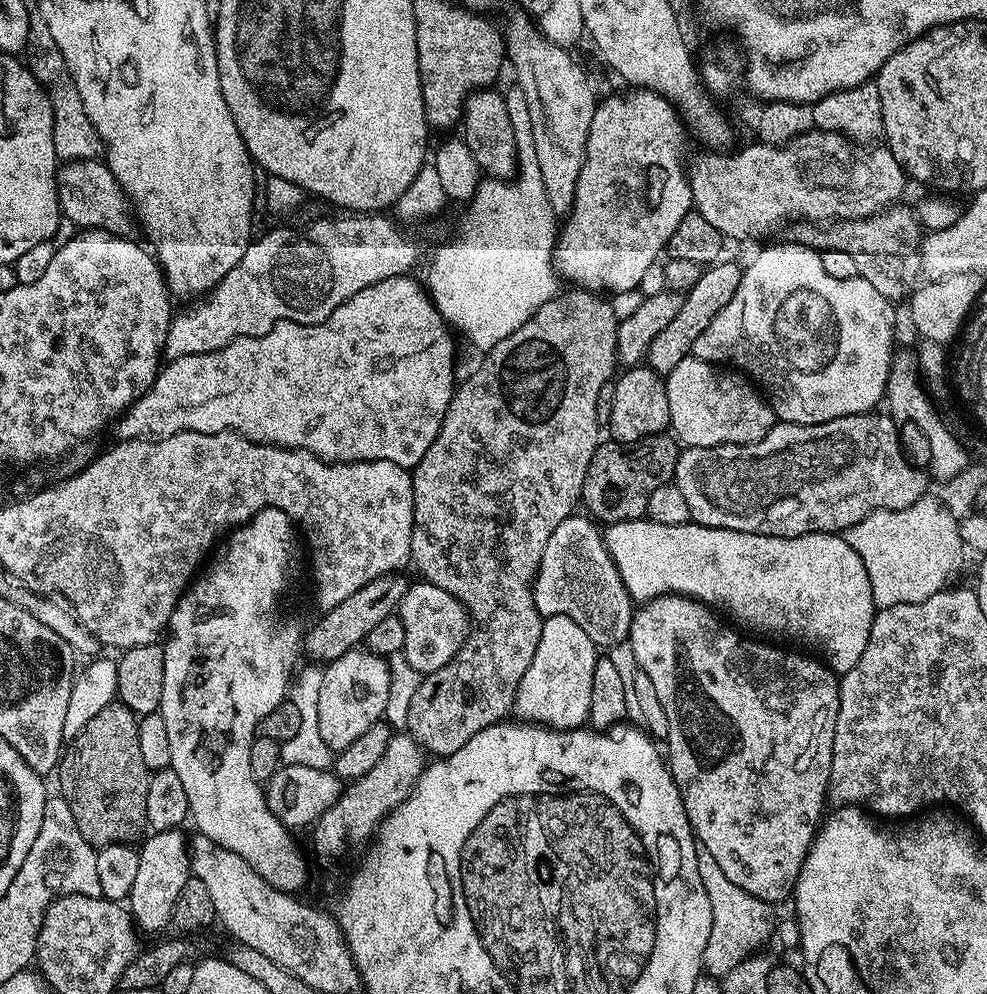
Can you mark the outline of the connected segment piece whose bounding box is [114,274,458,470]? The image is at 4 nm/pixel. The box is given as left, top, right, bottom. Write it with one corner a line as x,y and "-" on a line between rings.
411,275
386,278
382,282
374,282
374,286
366,286
366,290
358,290
354,298
342,302
334,314
330,314
321,324
299,324
293,320
278,322
266,334
261,336
243,336
222,350
214,350
206,354
186,354
177,360
167,361
156,373
156,381
130,405
119,420
115,421
117,441
121,440
161,440
179,432
236,432
257,444
273,444
276,448
295,448
301,452
309,452
329,462
351,462
354,460
385,460
394,462
406,469
413,469
416,463
430,450
434,438
438,438
438,430
446,418
446,410
452,401
452,393
458,387
458,375
452,369
456,360
456,344
452,341
453,333
449,325
440,316
425,285
411,280

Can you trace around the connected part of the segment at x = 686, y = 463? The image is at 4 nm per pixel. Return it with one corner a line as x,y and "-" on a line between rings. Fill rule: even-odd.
873,410
859,412
842,418
834,418
830,422
821,424
785,424
776,422
769,432
752,444
722,444
712,445
709,448
685,447
680,453
676,463
674,482
678,490
686,497
686,506
690,506
690,517
695,523
705,524
708,528
725,528
735,532
749,532
750,534
762,534
763,536
801,536
811,532
835,532
843,533
845,528
862,522
874,510
885,508
886,510
902,510
906,506
914,506
929,491
929,477
923,467
916,467
905,455
905,450
900,443
899,430
892,418
883,411

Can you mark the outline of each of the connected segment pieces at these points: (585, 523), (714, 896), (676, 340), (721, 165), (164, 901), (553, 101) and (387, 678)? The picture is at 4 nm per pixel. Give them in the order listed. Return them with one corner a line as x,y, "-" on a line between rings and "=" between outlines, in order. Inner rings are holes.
587,515
567,516
558,530
550,534
550,542
546,542
546,550
542,550
542,562
536,571
532,594
540,602
544,602
548,595
557,596
564,603
563,611
574,618
598,646
615,646
628,639
634,601
610,558
603,531
597,521
=
703,847
696,851
699,877
706,886
711,906
711,930
703,951
701,969
713,978
723,978
734,966
751,956
768,938
775,933
776,917
769,901
754,898
741,887
734,886
722,874
722,868
=
717,262
701,271
696,285
684,296
678,314
674,314
673,320
658,333
658,338
654,338
654,342
650,342
646,357
647,367
652,368
655,372
666,374
670,370
674,370
674,366
678,366
678,362
682,362
686,357
692,355
692,347
694,342
698,342
702,330
706,330
706,326
710,326
710,322
714,322
714,314
718,314
718,310
722,310
722,306
726,306
726,302
730,302
730,298
734,298
734,290
738,290
741,265
724,263
=
813,130
802,133
783,146
753,142
749,148
735,152
704,154
708,156
698,157
692,168
690,164
687,169
694,211
702,214
702,218
706,218
706,222
710,222
710,226
729,241
760,240
797,221
862,219
895,205
904,192
904,167
887,146
865,146
838,132
=
180,828
152,832
149,840
139,845
138,875
134,878
126,907
141,933
160,932
172,924
174,902
178,902
178,893
186,886
190,875
190,840
182,833
=
515,14
508,20
508,25
503,25
502,31
504,34
504,46
506,49
506,60
512,68
516,71
515,83
522,90
522,93
526,96
526,105
529,106
530,112
530,125
533,130
535,153
538,156
539,169
542,170
542,181
546,188
546,196
549,199
550,206
553,208
553,213
557,218
567,217
568,213
572,211
572,199
574,198
574,190
578,186
578,174
582,170
582,162
586,158
586,142
588,141
588,135
590,134
590,122
594,118
594,110
598,103
598,96
592,93
592,84
588,81
588,76
571,60
569,49
559,48
554,42
550,42
542,35
539,27
534,23
533,17
527,14
=
363,647
353,648
351,652
342,654
342,658
332,661
322,671
322,686
318,690
318,734
324,736
326,746
330,746
333,753
342,751
356,736
361,736
365,728
371,724
381,723
390,696
391,670
385,657
375,656
373,652

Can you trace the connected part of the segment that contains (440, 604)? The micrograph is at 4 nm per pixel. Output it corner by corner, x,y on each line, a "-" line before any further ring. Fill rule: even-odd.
427,582
411,583
406,594
400,599
398,615
404,627
403,660
414,671
427,674
442,670
458,654
470,631
468,611
464,604
454,598
442,586

